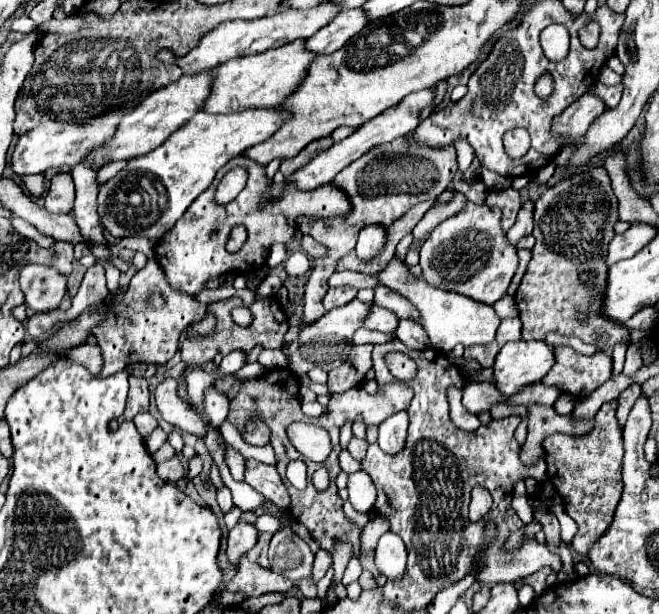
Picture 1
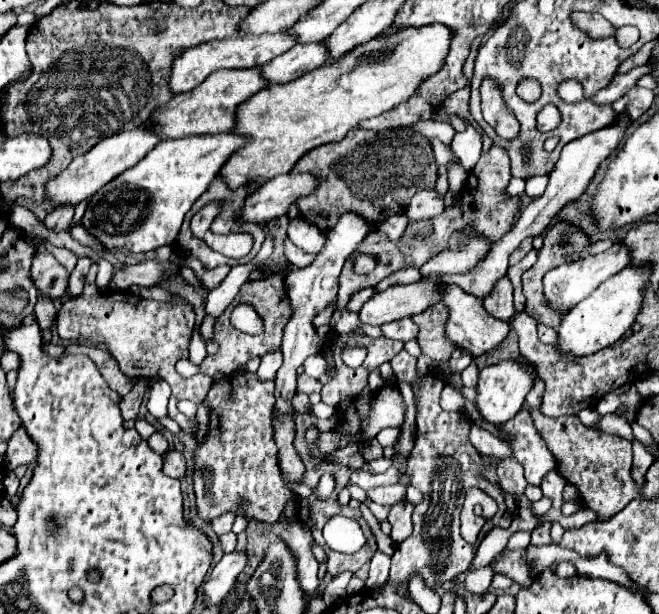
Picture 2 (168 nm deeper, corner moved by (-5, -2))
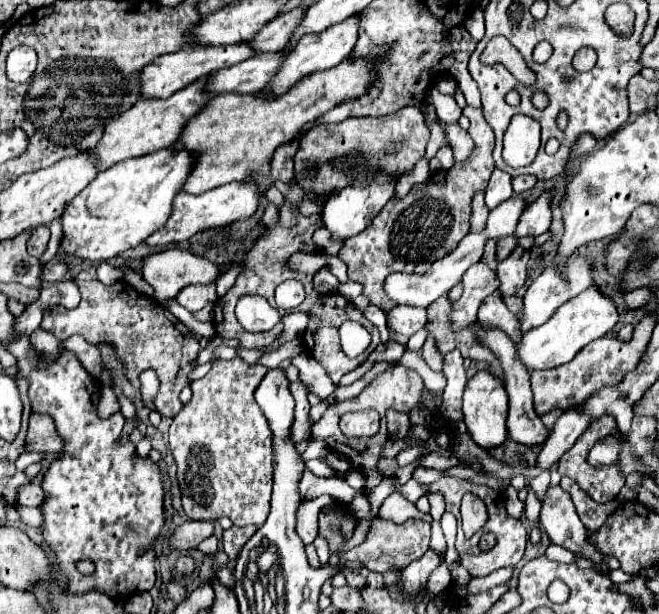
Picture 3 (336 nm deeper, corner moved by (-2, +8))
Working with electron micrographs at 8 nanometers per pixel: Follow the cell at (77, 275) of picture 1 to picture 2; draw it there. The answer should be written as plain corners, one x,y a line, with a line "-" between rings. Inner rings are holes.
90,268
86,276
84,294
76,300
66,300
56,314
56,334
62,340
90,342
108,346
110,354
116,358
120,370
130,378
162,378
172,388
172,398
168,404
168,416
182,428
182,432
196,436
198,420
188,418
178,410
180,400
202,402
213,384
212,378
182,378
176,372
176,362
188,358
188,344
194,330
194,312
188,302
176,296
172,304
158,304
156,300
140,300
138,296
108,290
100,292
96,288
96,274

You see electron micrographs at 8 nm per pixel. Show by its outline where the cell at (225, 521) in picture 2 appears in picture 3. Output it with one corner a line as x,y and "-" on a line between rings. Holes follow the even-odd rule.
187,520
181,524
171,536
171,548
189,550
197,546
201,540
213,534
213,522
209,520

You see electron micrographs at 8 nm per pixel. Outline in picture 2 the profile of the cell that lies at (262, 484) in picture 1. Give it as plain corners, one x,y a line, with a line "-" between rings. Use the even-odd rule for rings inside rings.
238,372
226,376
212,384
204,400
210,406
208,434
194,452
194,494
198,518
212,522
214,518
234,512
236,516
246,516
262,524
280,522
282,508
288,500
288,488
284,488
280,478
280,468
276,460
276,442
272,436
272,404
274,404
274,382
260,380
256,372

